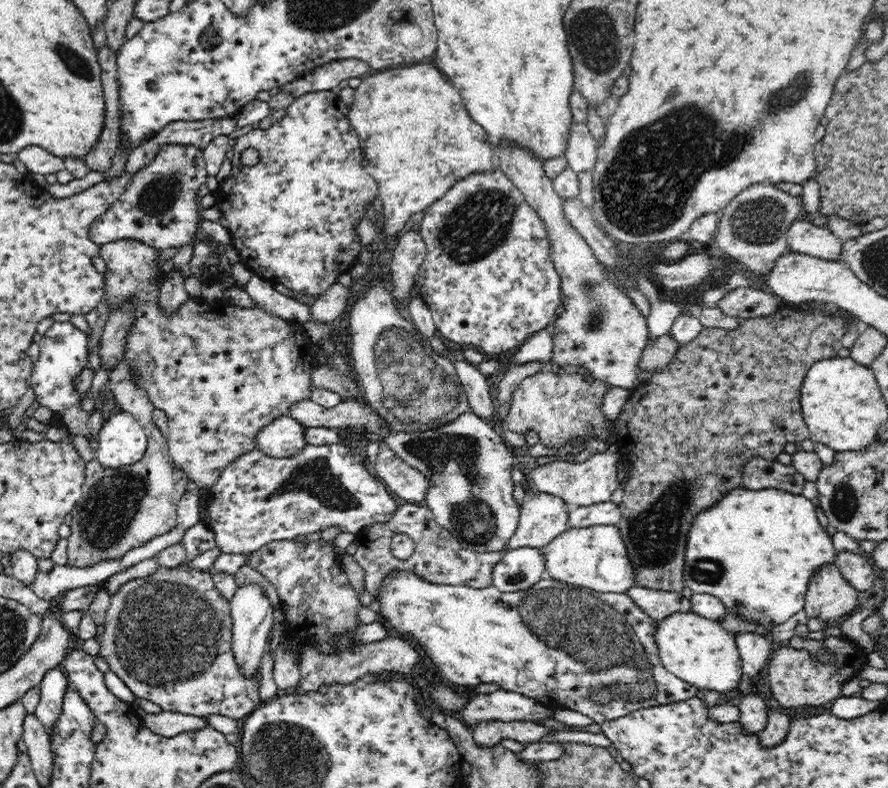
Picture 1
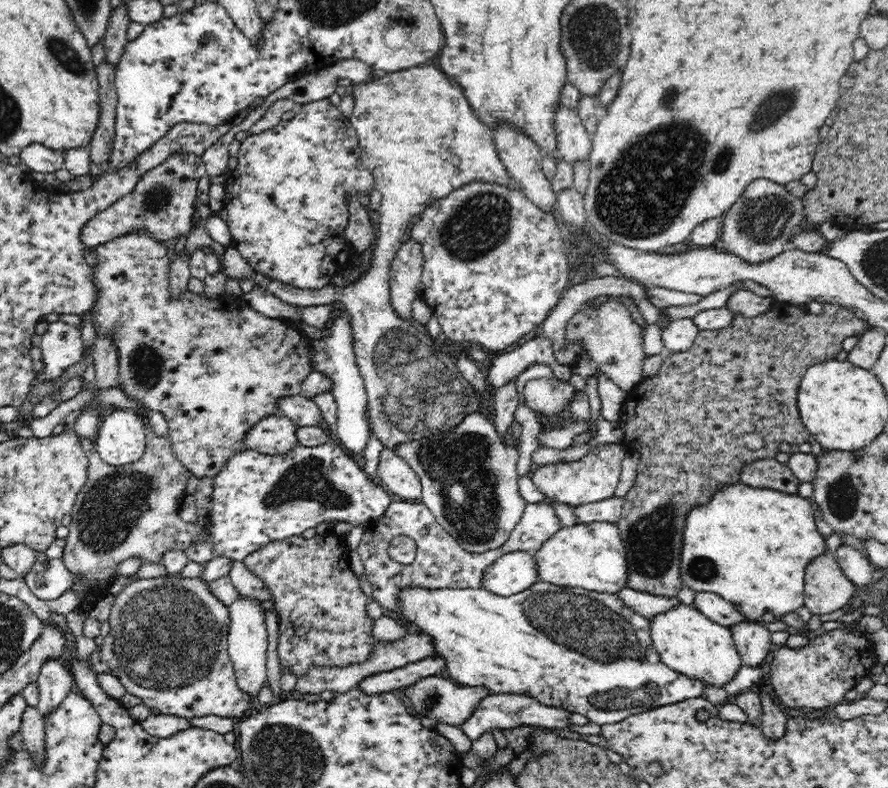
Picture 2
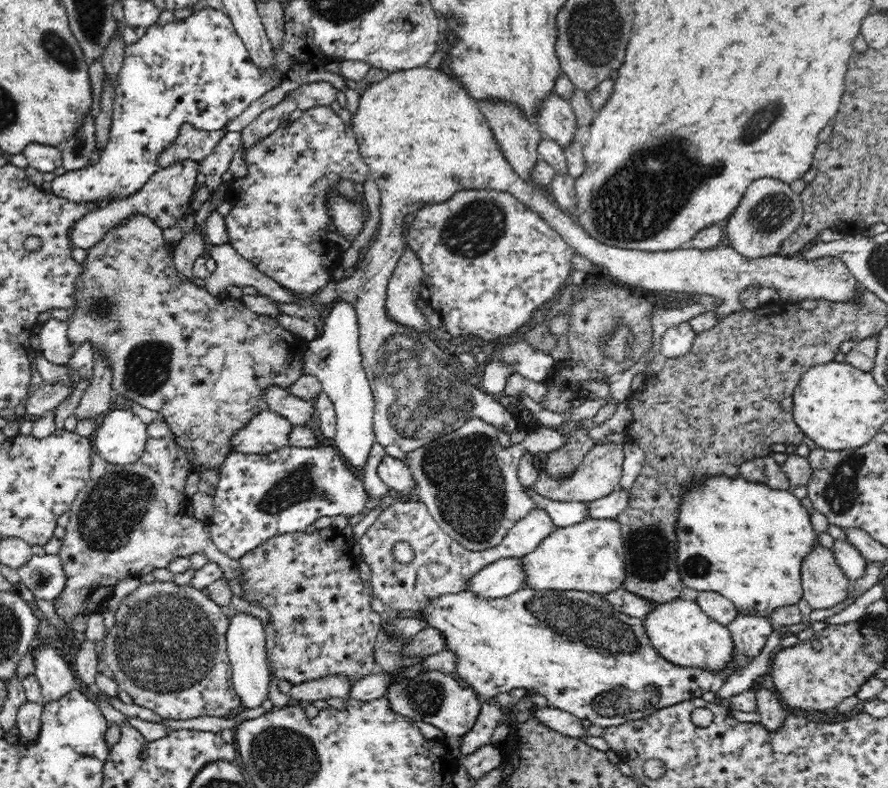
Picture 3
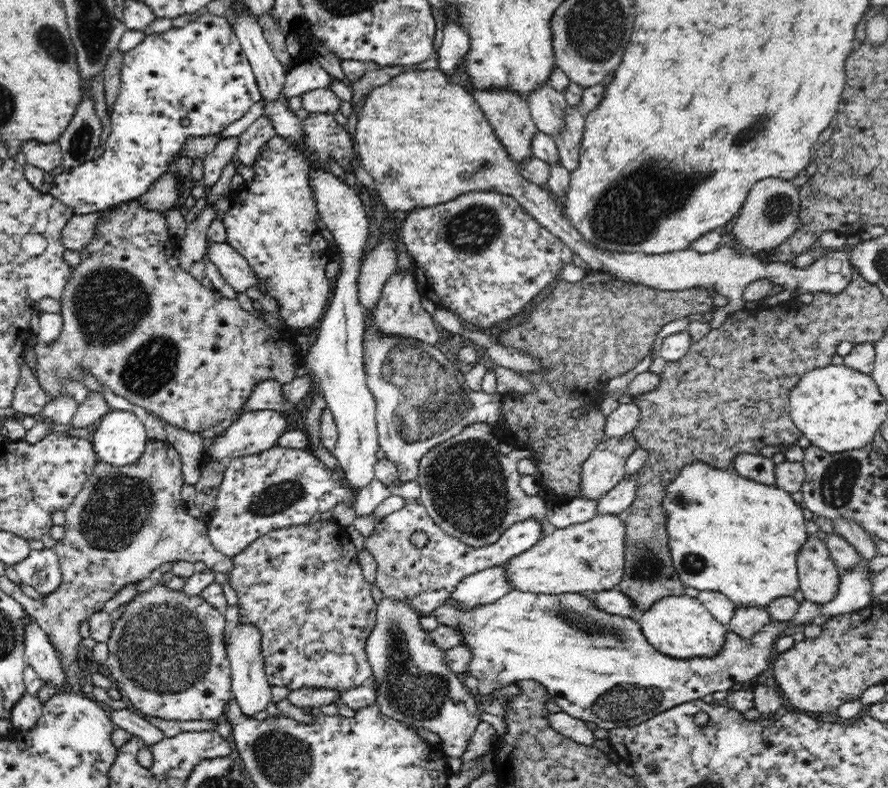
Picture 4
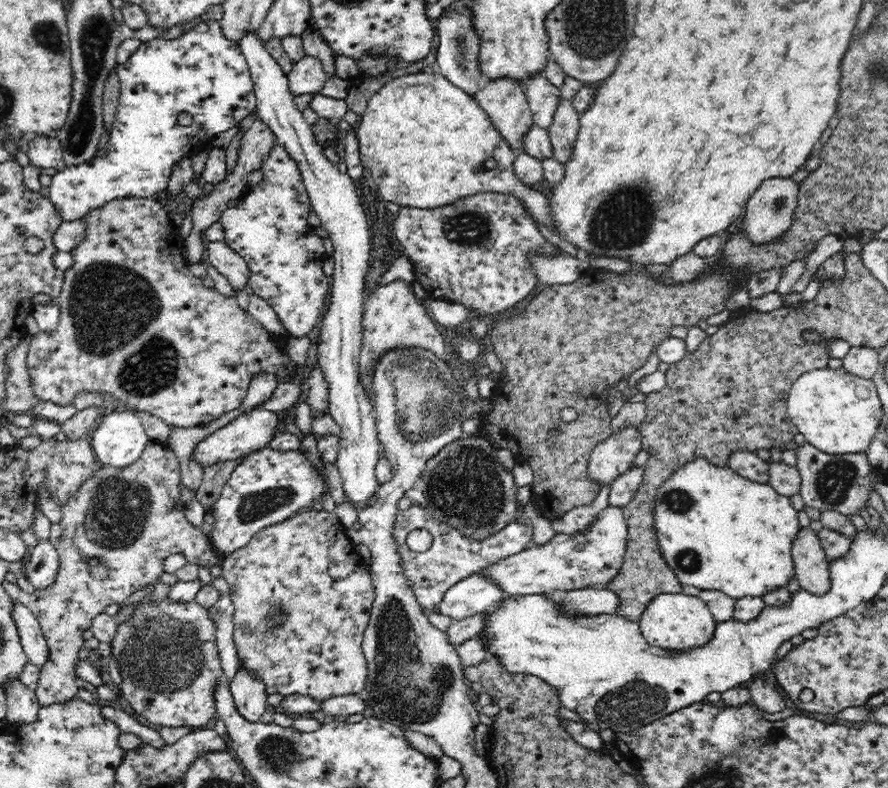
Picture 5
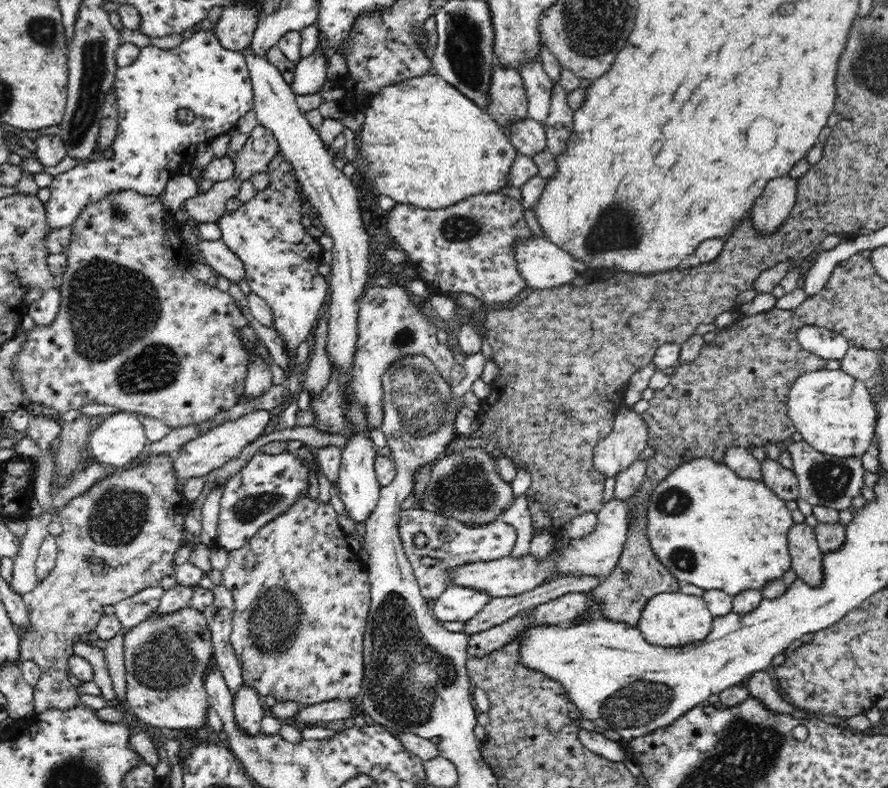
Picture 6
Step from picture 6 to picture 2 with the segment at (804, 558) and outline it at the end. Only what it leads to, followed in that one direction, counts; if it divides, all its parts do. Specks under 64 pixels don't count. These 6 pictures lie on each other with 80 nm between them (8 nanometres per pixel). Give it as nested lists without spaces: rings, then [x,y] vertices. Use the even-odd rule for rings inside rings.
[[[833,551],[814,558],[804,572],[803,604],[812,614],[828,614],[850,602],[855,584],[840,569]]]

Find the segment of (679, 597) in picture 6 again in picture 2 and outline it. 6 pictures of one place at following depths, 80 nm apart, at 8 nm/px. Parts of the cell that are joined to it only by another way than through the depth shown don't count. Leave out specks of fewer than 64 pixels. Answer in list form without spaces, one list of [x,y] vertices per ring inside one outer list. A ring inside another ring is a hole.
[[[676,604],[658,612],[648,621],[652,644],[659,652],[662,662],[672,670],[720,688],[724,687],[730,678],[734,678],[734,674],[743,664],[729,627],[712,622],[693,604]]]

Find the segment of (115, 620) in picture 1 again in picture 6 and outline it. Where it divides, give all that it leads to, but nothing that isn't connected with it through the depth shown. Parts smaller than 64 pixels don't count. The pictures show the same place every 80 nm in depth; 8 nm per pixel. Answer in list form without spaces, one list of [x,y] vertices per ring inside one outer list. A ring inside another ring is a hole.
[[[188,606],[157,619],[150,616],[125,634],[123,645],[126,698],[132,717],[137,718],[142,724],[165,729],[182,730],[205,726],[206,708],[209,703],[201,677],[212,660],[213,642],[204,613]]]

